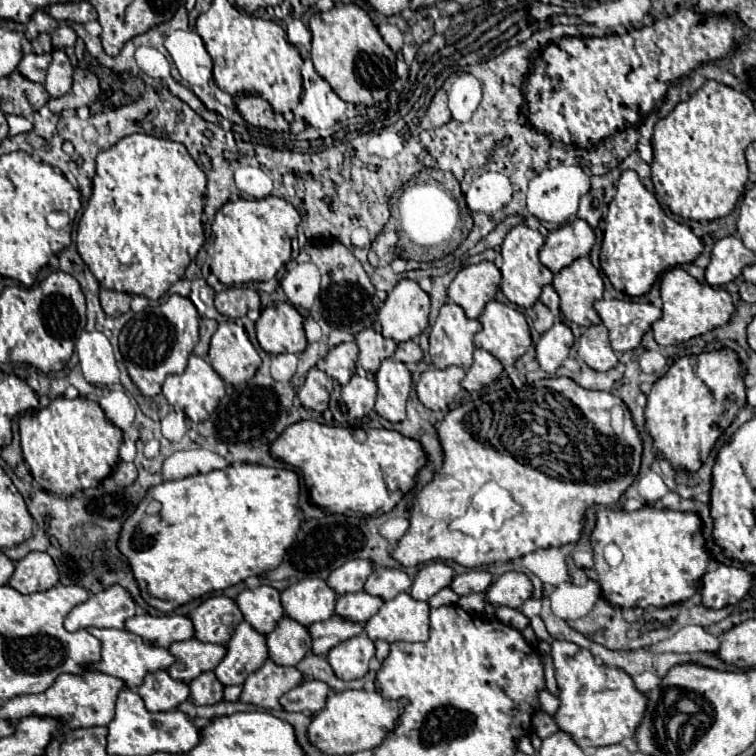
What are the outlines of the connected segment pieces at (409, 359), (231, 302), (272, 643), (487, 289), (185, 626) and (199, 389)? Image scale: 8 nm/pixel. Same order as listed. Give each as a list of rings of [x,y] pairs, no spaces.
[[[405,341],[397,345],[397,351],[393,357],[401,363],[419,363],[423,359],[423,351],[417,341]]]
[[[231,287],[225,291],[219,291],[215,295],[215,309],[231,319],[247,315],[247,311],[259,307],[259,297],[255,291],[245,287]]]
[[[283,617],[273,633],[267,635],[269,657],[279,665],[297,665],[311,653],[311,633],[291,617]]]
[[[481,261],[477,265],[463,267],[447,289],[448,297],[461,305],[469,319],[477,319],[487,301],[491,301],[499,289],[501,271],[493,261]]]
[[[135,615],[127,619],[125,629],[147,639],[149,643],[159,643],[159,647],[169,647],[175,641],[187,641],[195,635],[193,623],[187,615]]]
[[[191,355],[181,375],[169,375],[165,379],[163,395],[191,421],[199,423],[211,415],[225,395],[225,383],[203,357]]]

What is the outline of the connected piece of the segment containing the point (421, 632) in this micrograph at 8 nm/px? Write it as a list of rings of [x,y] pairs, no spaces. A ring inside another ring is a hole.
[[[399,593],[395,599],[385,601],[375,617],[365,623],[365,633],[371,639],[385,639],[389,643],[395,641],[427,641],[429,639],[429,603],[417,601],[409,593]]]

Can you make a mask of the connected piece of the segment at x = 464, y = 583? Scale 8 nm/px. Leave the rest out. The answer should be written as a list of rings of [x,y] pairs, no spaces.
[[[467,571],[463,575],[457,575],[451,583],[451,589],[457,595],[469,595],[473,591],[485,593],[493,583],[493,575],[489,571]]]

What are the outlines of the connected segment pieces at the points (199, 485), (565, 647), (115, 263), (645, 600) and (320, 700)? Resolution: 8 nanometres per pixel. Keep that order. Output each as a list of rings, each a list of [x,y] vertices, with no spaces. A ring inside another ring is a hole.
[[[235,463],[225,469],[165,481],[153,487],[147,499],[123,523],[119,551],[129,559],[141,593],[147,587],[147,595],[171,601],[177,607],[279,567],[301,525],[297,501],[299,475],[293,469],[273,469],[257,463]]]
[[[555,639],[551,643],[551,657],[561,689],[561,707],[555,715],[559,729],[567,731],[581,749],[615,745],[635,735],[647,711],[649,699],[635,687],[631,675],[619,667],[599,663],[587,649],[581,649],[571,641]]]
[[[131,135],[97,155],[93,193],[77,227],[77,253],[105,289],[125,291],[147,299],[159,299],[183,277],[187,265],[205,243],[203,197],[205,173],[191,159],[181,143],[151,135]]]
[[[645,505],[639,511],[613,511],[601,509],[597,515],[595,531],[591,533],[591,543],[595,551],[595,571],[597,581],[601,585],[603,597],[609,603],[619,607],[659,607],[669,603],[681,603],[691,599],[701,589],[701,577],[711,563],[709,551],[705,549],[705,541],[701,535],[701,519],[693,511],[671,511],[671,509],[655,509],[653,505]],[[603,547],[618,547],[623,551],[623,561],[610,564],[603,559]]]
[[[307,681],[307,683],[301,683],[299,687],[293,687],[291,691],[287,691],[281,699],[281,705],[287,711],[319,713],[327,703],[329,691],[331,691],[331,687],[327,687],[327,683],[323,683],[323,681]]]

